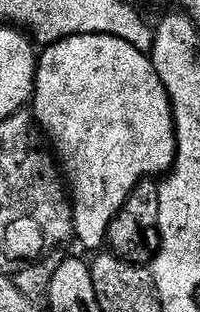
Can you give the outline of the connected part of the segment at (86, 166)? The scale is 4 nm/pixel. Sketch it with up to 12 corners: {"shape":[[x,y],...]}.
{"shape":[[83,34],[40,53],[31,111],[73,234],[106,243],[177,158],[146,53]]}

